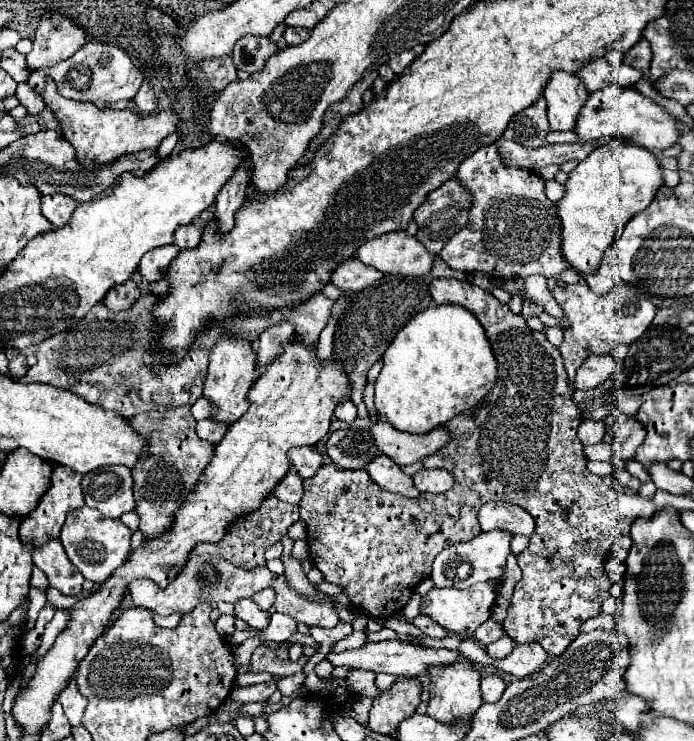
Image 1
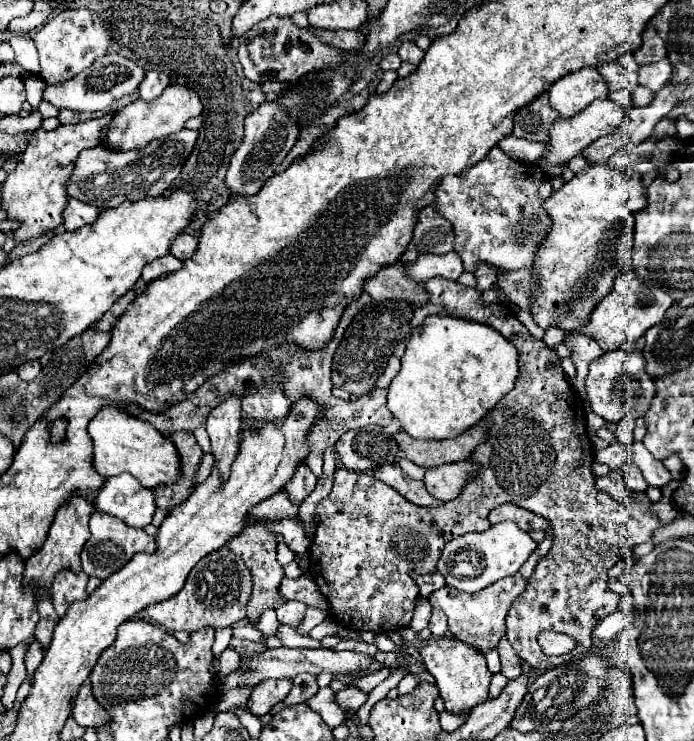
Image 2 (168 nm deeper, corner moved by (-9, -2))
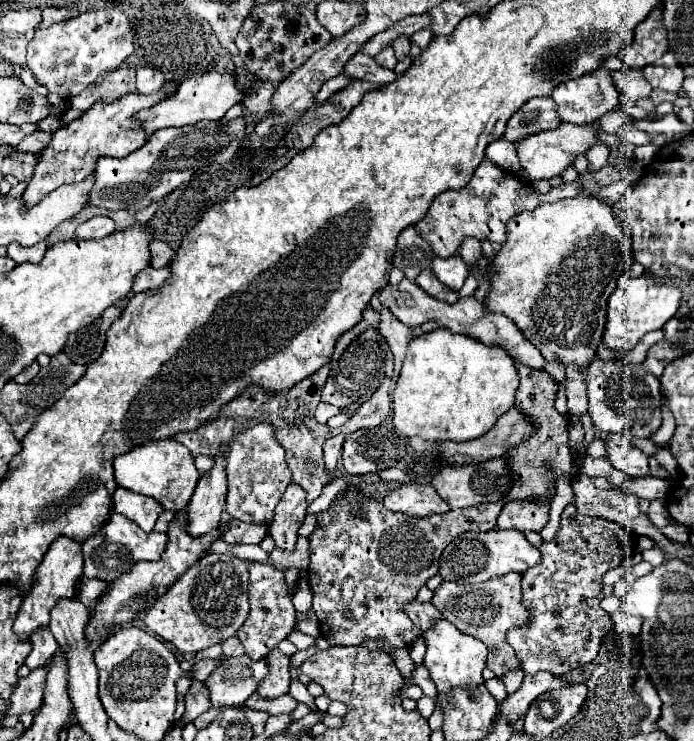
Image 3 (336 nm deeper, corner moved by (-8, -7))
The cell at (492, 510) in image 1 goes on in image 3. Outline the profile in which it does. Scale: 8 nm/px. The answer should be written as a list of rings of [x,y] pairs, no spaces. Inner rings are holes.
[[[515,500],[515,502],[507,502],[497,518],[497,528],[507,530],[519,530],[519,532],[527,532],[527,530],[535,530],[541,532],[541,528],[549,522],[549,504],[531,504],[531,502],[523,502],[523,500]]]

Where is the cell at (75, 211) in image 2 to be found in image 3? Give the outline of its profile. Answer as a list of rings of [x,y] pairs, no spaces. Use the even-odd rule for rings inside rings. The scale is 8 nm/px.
[[[93,216],[91,220],[79,224],[79,228],[75,230],[75,236],[83,238],[83,240],[89,240],[89,238],[103,238],[103,236],[107,236],[111,232],[115,232],[115,224],[113,224],[111,218]]]

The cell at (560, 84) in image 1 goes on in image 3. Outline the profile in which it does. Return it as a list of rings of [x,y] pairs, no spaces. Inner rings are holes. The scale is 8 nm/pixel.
[[[607,68],[589,72],[575,80],[559,84],[551,98],[557,104],[557,114],[563,122],[585,124],[599,120],[605,112],[617,106],[619,92]]]

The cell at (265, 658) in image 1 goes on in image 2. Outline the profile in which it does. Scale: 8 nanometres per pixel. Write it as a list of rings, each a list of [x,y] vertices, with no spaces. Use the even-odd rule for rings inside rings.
[[[234,639],[230,641],[230,647],[240,647],[242,653],[264,653],[266,647],[262,643],[254,643],[254,641],[246,641],[246,639]]]

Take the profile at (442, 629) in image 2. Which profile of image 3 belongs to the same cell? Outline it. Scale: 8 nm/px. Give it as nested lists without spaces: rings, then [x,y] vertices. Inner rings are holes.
[[[413,600],[411,604],[405,604],[405,612],[413,620],[413,624],[419,626],[423,632],[433,628],[435,622],[441,620],[441,612],[433,604],[429,604],[429,602],[421,604],[421,602]]]

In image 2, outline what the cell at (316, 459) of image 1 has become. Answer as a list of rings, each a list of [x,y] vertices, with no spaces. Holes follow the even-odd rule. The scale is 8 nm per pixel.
[[[300,465],[300,467],[296,469],[296,473],[292,475],[292,479],[284,485],[284,493],[288,495],[288,499],[290,499],[292,503],[300,505],[300,503],[314,491],[316,483],[318,483],[318,479],[314,477],[314,473],[312,473],[308,467]]]

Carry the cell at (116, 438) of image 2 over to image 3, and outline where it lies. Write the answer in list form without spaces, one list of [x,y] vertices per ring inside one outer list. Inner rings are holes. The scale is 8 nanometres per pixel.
[[[149,440],[141,446],[133,446],[129,452],[115,456],[113,460],[115,480],[119,486],[129,488],[131,492],[145,494],[163,504],[165,510],[181,512],[185,510],[195,484],[199,482],[201,472],[193,464],[193,456],[175,440]]]

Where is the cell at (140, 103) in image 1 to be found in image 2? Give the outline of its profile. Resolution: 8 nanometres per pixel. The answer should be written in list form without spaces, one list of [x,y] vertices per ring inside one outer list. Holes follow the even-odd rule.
[[[146,71],[142,83],[140,83],[140,97],[144,101],[154,101],[162,95],[162,91],[170,85],[170,79],[162,71]]]

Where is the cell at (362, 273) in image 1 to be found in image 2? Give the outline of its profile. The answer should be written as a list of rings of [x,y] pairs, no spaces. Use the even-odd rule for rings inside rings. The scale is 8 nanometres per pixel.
[[[402,265],[384,267],[376,277],[364,283],[364,291],[378,303],[382,301],[408,301],[412,305],[430,303],[428,291],[418,285]]]

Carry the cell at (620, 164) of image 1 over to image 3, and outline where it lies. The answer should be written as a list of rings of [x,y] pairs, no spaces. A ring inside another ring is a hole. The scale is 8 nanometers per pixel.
[[[587,194],[547,202],[509,220],[507,242],[493,260],[497,276],[491,280],[493,288],[485,298],[485,306],[491,312],[509,316],[523,330],[527,340],[539,348],[543,358],[561,360],[563,364],[575,362],[579,366],[587,366],[595,358],[595,350],[601,344],[607,322],[607,298],[631,262],[631,242],[621,222],[615,220],[613,206],[609,202]]]

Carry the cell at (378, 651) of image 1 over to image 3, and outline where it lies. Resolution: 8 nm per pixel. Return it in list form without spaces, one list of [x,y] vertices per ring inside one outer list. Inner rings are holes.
[[[243,654],[225,660],[223,666],[219,666],[205,682],[211,692],[211,704],[243,706],[267,674],[269,674],[267,656],[261,660],[253,660],[247,654]]]

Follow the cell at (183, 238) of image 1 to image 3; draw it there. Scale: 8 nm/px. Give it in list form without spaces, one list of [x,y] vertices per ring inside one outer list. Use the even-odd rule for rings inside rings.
[[[155,240],[151,242],[151,266],[155,268],[163,268],[167,264],[171,264],[173,260],[173,248],[161,240]]]

